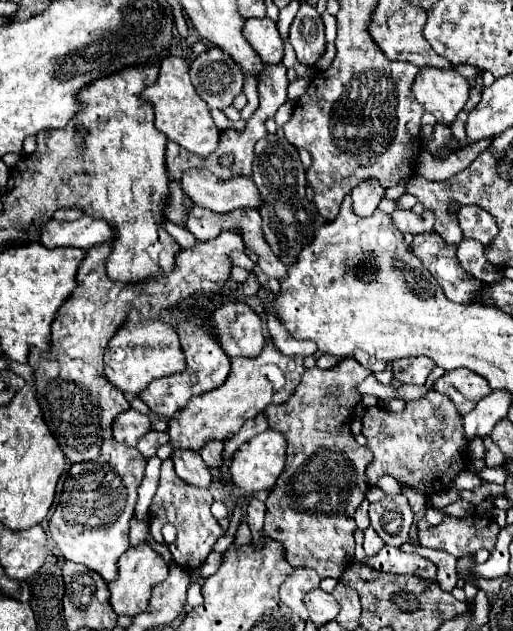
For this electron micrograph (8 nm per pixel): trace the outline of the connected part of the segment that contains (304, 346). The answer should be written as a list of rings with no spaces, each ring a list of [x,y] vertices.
[[[266,310],[264,313],[266,326],[270,335],[272,335],[272,343],[288,357],[308,357],[312,353],[316,353],[316,343],[312,341],[298,341],[294,337],[290,337],[282,324],[276,319],[271,310]]]

